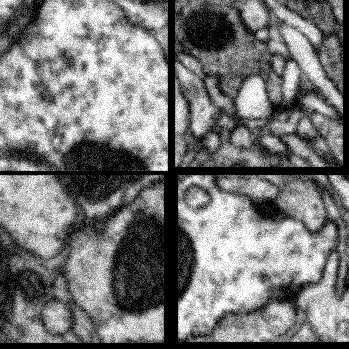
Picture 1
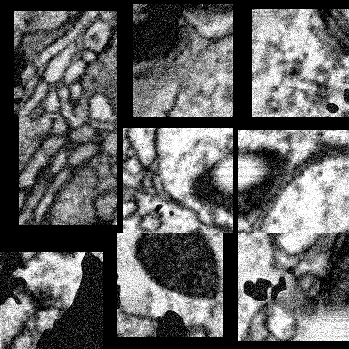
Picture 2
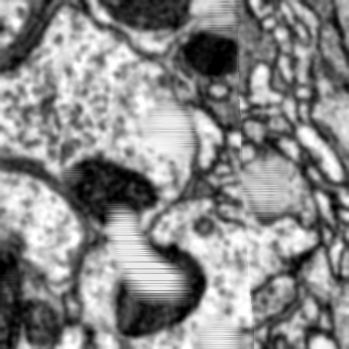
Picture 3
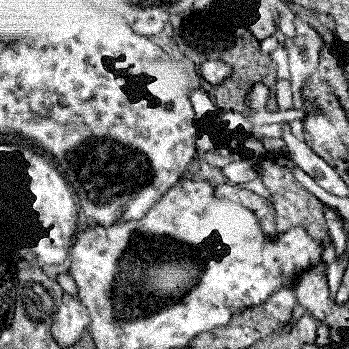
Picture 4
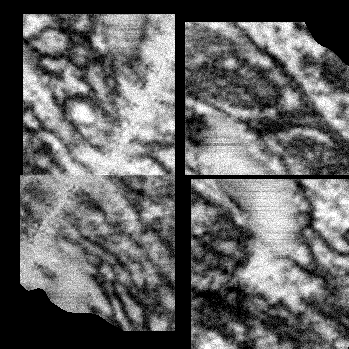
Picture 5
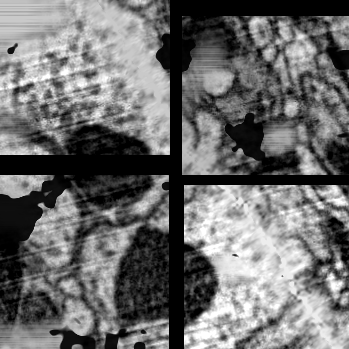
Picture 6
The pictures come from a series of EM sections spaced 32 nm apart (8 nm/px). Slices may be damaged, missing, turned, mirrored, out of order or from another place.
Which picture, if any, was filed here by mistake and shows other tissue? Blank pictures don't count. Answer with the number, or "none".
5

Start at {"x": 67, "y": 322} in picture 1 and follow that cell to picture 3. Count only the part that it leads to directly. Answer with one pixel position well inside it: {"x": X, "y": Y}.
{"x": 73, "y": 340}

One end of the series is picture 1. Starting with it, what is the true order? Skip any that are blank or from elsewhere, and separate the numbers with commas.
1, 2, 3, 4, 6

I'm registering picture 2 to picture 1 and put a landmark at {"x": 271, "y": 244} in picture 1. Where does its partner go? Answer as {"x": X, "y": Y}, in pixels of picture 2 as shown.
{"x": 62, "y": 266}

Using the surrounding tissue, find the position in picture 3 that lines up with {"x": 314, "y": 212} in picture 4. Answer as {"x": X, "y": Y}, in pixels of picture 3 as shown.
{"x": 307, "y": 202}

